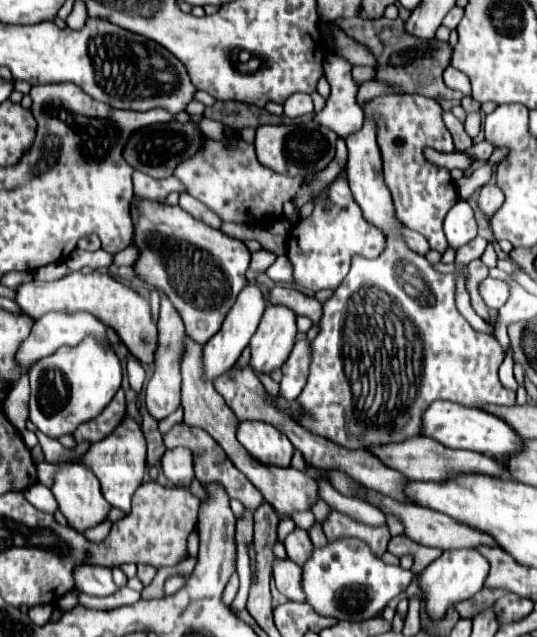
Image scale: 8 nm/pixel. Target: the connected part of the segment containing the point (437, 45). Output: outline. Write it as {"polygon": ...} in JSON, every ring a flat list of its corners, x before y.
{"polygon":[[381,17,379,21,363,21,363,19,337,19,333,21,335,25,339,25,349,37,357,39,359,43,367,45,373,55,379,61,377,67,377,79,381,81,391,81,395,83,395,91,397,93,419,93,423,97,431,97,431,99,459,99,463,95,451,91,445,83,443,83,443,71,451,61,451,45,449,41,419,41,419,37,407,37,407,33,403,33,403,19,387,19]]}

